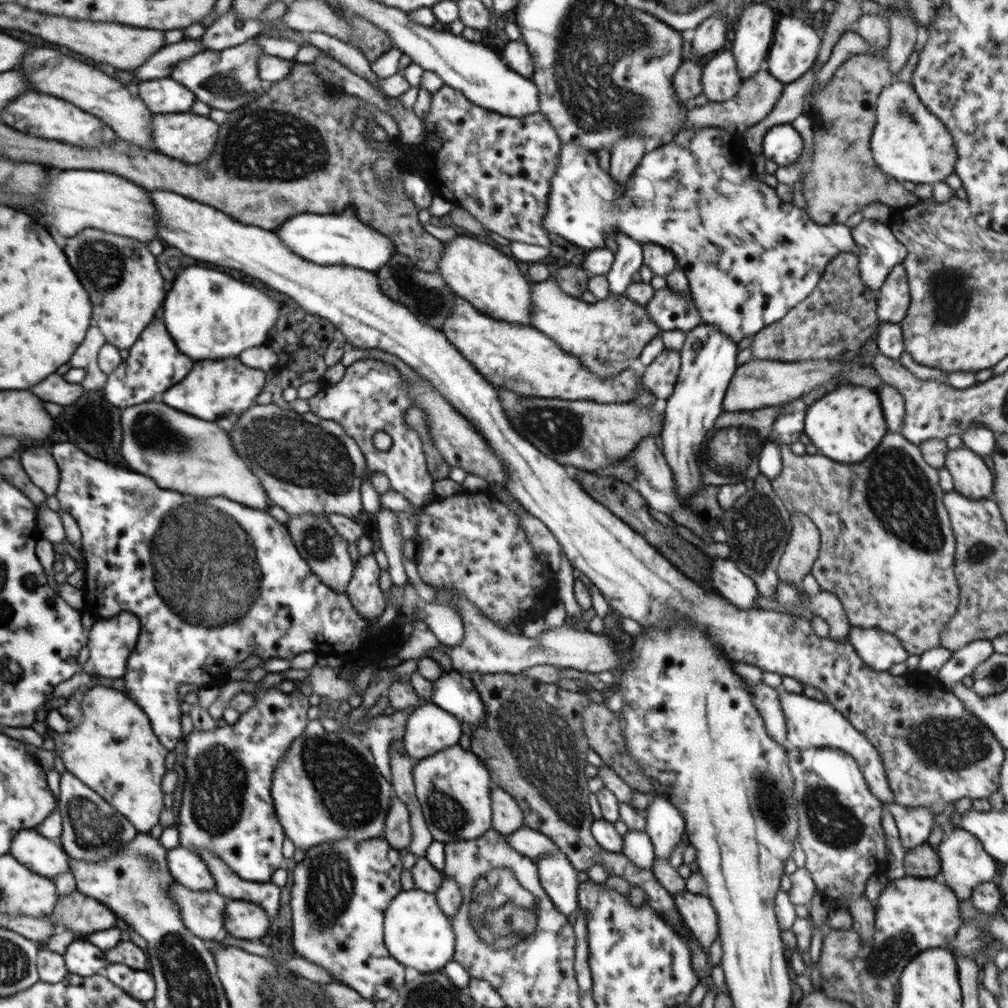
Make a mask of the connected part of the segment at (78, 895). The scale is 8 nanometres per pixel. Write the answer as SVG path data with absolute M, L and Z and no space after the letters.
M75 889L71 894L62 895L60 903L46 917L53 922L53 926L71 930L79 937L80 934L116 927L117 915L109 905Z

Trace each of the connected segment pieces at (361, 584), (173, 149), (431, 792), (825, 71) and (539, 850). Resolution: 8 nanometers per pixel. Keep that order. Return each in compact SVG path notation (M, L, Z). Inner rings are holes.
M373 553L359 557L347 584L346 594L354 610L369 621L380 618L386 609L385 596L378 583L380 570Z
M191 111L155 114L153 116L153 143L160 153L176 157L188 164L205 162L215 149L220 126L209 117L197 115Z
M460 745L445 748L432 756L419 759L413 765L413 781L417 799L436 845L457 843L458 841L474 840L485 834L491 828L491 794L494 785L485 764L471 749L466 751Z
M847 31L840 37L840 41L834 45L832 53L830 53L830 59L822 66L822 69L817 72L816 86L822 88L832 78L835 70L840 67L846 61L846 58L853 52L859 52L860 54L868 53L870 45L864 41L857 32Z
M526 826L520 827L512 834L503 835L503 837L515 851L521 852L533 860L540 858L543 854L551 854L551 852L559 850L559 846L553 840L544 836L540 831Z

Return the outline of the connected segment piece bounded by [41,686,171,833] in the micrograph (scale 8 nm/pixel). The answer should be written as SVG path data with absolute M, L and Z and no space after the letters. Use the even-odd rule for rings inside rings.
M97 686L92 687L89 691L82 696L83 697L83 707L82 716L84 716L84 721L79 726L72 726L66 733L55 733L49 734L46 730L41 730L42 736L50 738L55 744L54 752L56 755L60 755L63 760L64 766L68 772L71 772L76 778L87 784L94 792L97 792L112 808L115 808L122 816L126 817L133 825L134 828L139 833L148 833L154 826L162 824L162 812L166 812L166 792L168 790L166 784L164 784L164 778L166 774L170 772L170 749L166 748L161 744L160 738L156 736L153 731L153 725L150 724L149 716L141 708L137 702L130 700L130 697L117 689L112 687Z

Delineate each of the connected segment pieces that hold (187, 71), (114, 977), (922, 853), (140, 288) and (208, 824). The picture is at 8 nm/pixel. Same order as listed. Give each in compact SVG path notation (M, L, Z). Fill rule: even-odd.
M248 39L239 46L222 51L205 50L177 63L174 70L171 70L170 77L191 90L200 102L228 113L256 100L268 91L270 83L263 81L259 75L260 55L262 48L254 42L254 39Z
M109 964L103 971L113 984L121 986L130 996L145 1003L153 1000L156 994L156 982L152 974L146 971L128 968L124 964Z
M924 842L908 850L905 854L904 868L906 876L918 878L939 878L941 860L932 847L932 843Z
M86 228L66 242L66 256L78 268L78 276L86 280L90 296L94 296L94 320L108 344L119 350L132 350L144 330L154 321L156 310L164 302L164 280L148 246L135 238L110 234L97 228ZM118 278L118 288L112 288Z
M287 681L282 685L276 685L268 689L256 689L251 695L256 697L255 706L250 708L248 712L242 712L236 723L218 727L216 731L196 731L194 729L190 735L183 736L182 741L185 742L186 757L184 758L182 774L184 774L186 779L183 784L183 801L178 814L180 824L178 824L177 829L179 830L179 844L182 847L194 853L201 852L203 848L206 848L208 852L223 860L240 878L255 883L268 883L274 871L283 867L286 860L284 855L282 855L282 842L284 842L284 838L287 836L277 817L271 795L273 772L278 762L281 761L282 756L285 755L286 749L292 746L294 740L298 739L298 736L302 736L302 732L305 731L308 720L307 712L311 704L308 701L308 695L300 693L298 684L287 684Z

